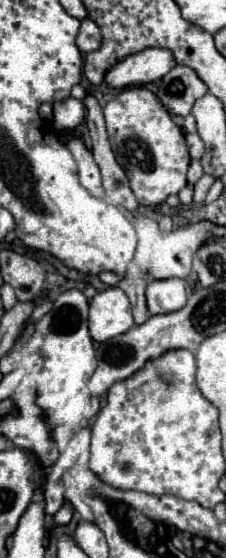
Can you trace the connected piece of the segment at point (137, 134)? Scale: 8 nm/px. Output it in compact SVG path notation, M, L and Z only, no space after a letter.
M146 87L122 89L118 97L106 103L104 119L116 161L126 167L126 177L140 205L160 205L168 195L176 195L186 185L190 155L184 133L152 91Z

